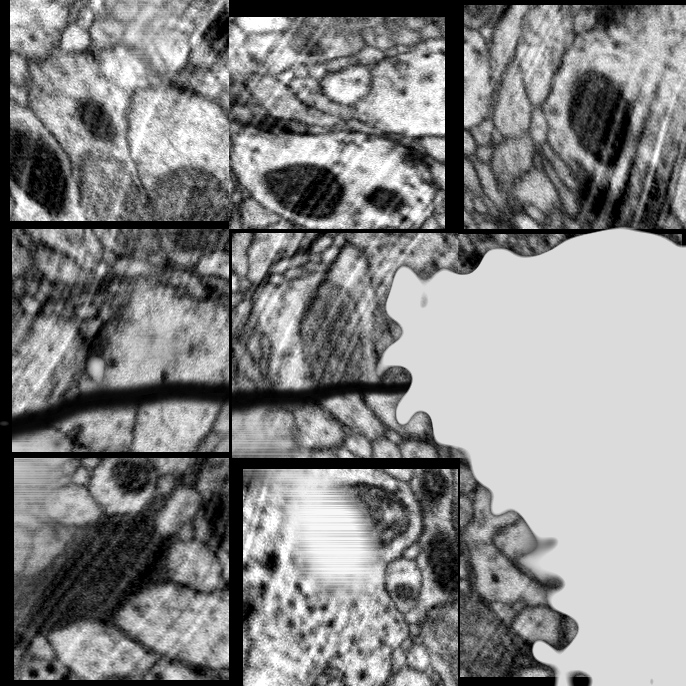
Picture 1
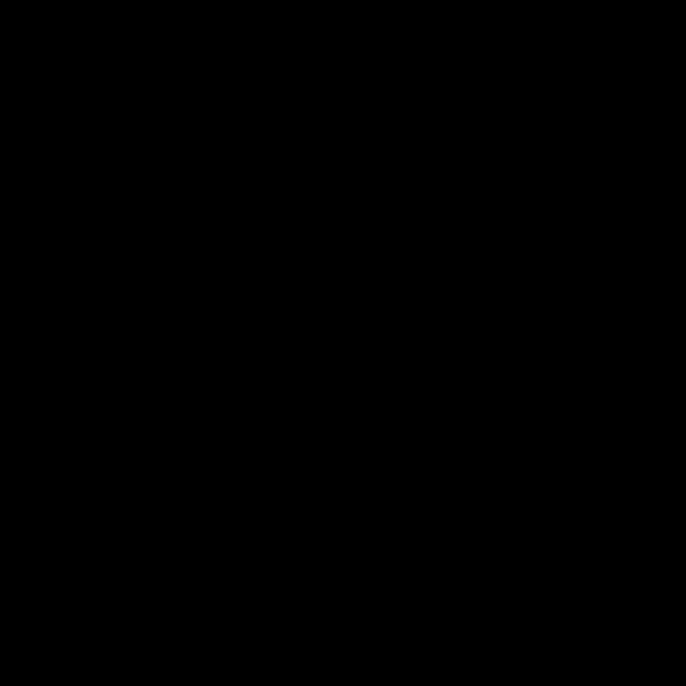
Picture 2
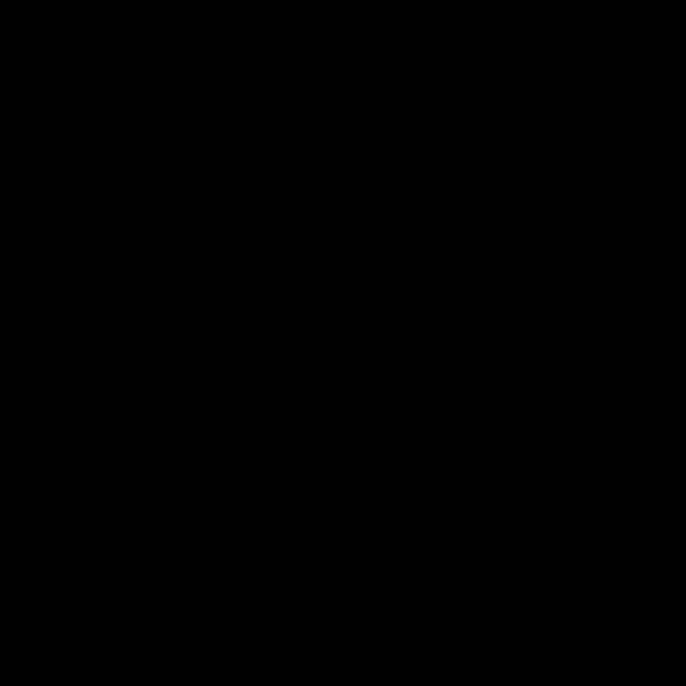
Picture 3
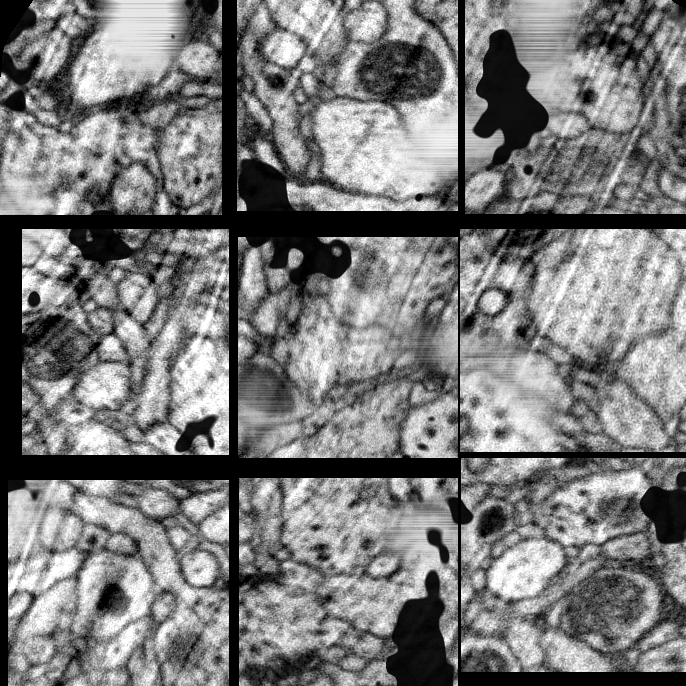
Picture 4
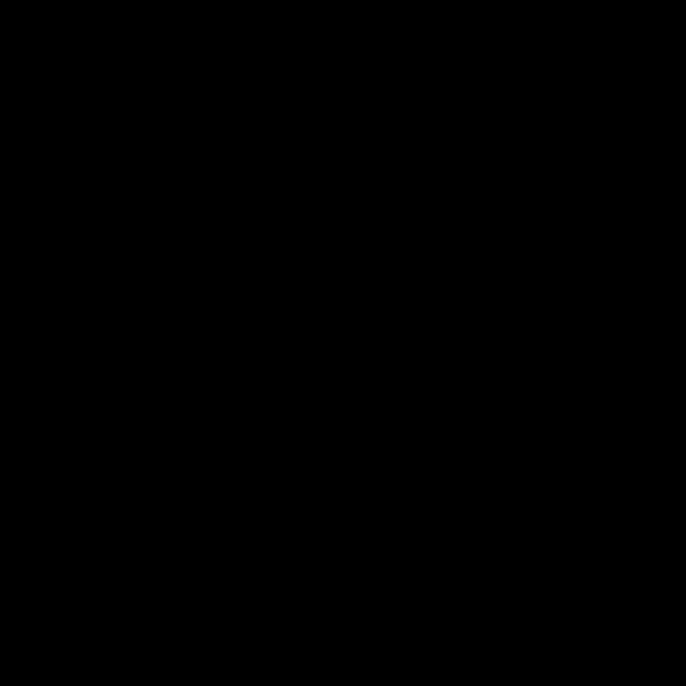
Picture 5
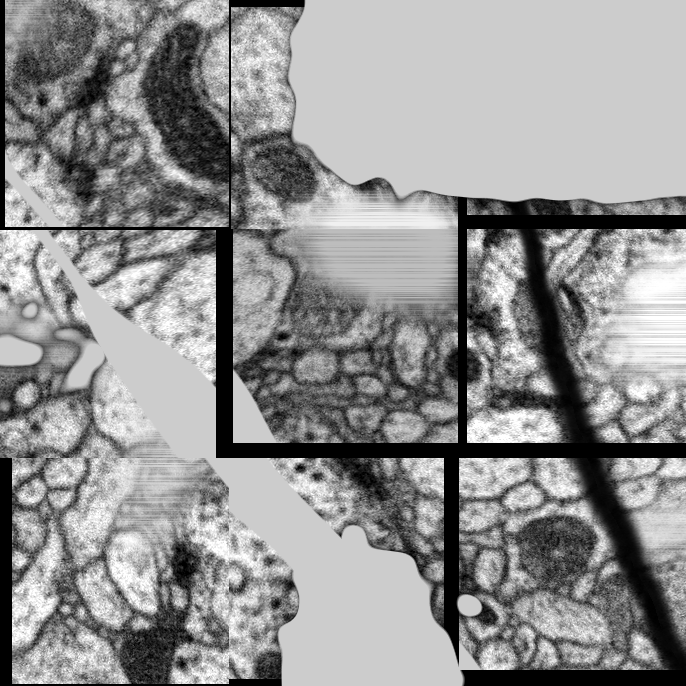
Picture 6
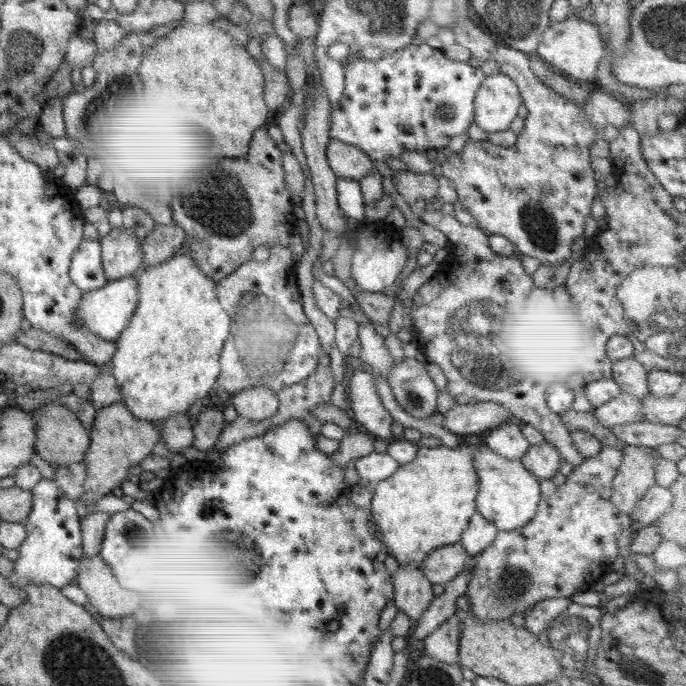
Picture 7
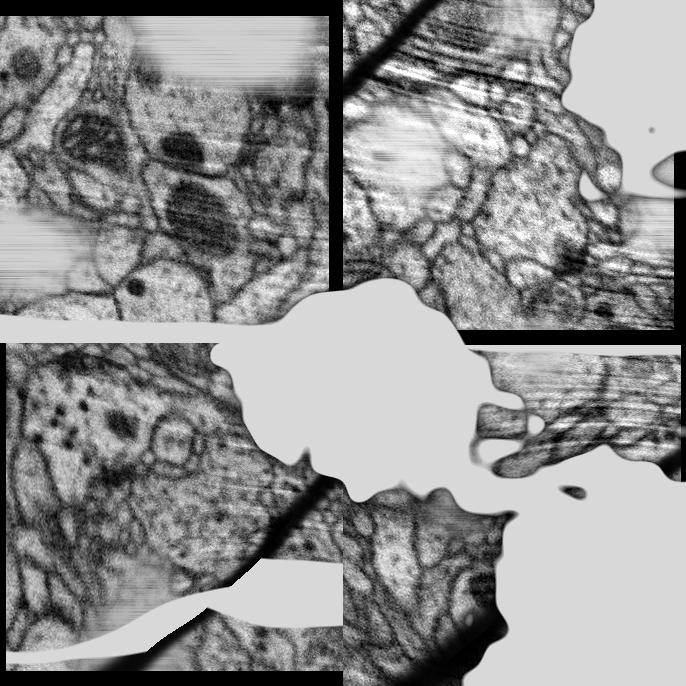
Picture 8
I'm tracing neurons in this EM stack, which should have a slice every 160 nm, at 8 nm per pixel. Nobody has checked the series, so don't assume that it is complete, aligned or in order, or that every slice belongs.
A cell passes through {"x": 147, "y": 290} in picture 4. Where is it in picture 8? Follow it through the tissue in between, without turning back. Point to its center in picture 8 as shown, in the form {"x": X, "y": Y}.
{"x": 442, "y": 209}

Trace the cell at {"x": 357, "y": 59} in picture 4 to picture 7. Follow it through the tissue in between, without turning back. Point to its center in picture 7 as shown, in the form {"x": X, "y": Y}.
{"x": 14, "y": 441}

